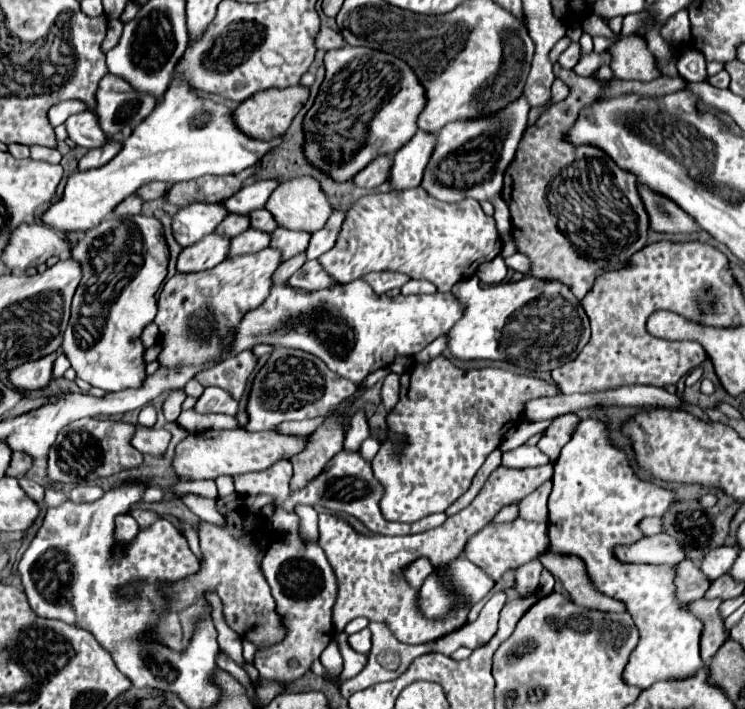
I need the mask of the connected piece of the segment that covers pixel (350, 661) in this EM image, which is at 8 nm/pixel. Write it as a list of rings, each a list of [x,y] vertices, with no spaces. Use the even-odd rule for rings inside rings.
[[[340,633],[340,635],[338,635],[340,653],[342,653],[342,657],[344,657],[344,671],[340,673],[342,679],[348,679],[348,677],[358,675],[358,673],[366,667],[366,663],[368,663],[368,657],[366,657],[366,655],[360,655],[360,653],[356,653],[356,651],[352,651],[346,639],[348,639],[346,633]]]

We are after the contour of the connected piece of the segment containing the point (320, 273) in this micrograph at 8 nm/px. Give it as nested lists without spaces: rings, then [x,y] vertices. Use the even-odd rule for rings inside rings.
[[[306,261],[290,279],[288,285],[290,287],[298,287],[298,289],[306,289],[306,291],[318,291],[324,287],[334,285],[336,281],[328,277],[328,273],[320,267],[318,261]]]

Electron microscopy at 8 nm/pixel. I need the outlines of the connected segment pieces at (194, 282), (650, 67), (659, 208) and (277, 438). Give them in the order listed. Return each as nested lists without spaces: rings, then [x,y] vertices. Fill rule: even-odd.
[[[268,247],[258,253],[228,257],[206,271],[176,273],[168,279],[160,291],[158,315],[154,319],[160,329],[158,339],[164,345],[158,357],[160,365],[200,365],[208,359],[216,359],[222,353],[222,341],[230,339],[232,329],[240,323],[242,315],[266,301],[266,295],[270,295],[270,287],[274,285],[272,275],[280,263],[280,251]]]
[[[638,35],[624,37],[614,43],[612,49],[612,71],[616,79],[636,79],[636,81],[652,81],[660,77],[658,63],[650,53],[646,41]]]
[[[638,185],[638,191],[644,201],[644,207],[648,211],[650,225],[654,231],[660,231],[660,233],[694,233],[694,231],[698,231],[698,225],[694,223],[694,219],[690,219],[670,199],[650,191],[644,185]]]
[[[228,429],[228,431],[202,431],[190,433],[176,445],[174,473],[190,479],[216,479],[220,475],[238,475],[264,471],[276,461],[292,459],[302,453],[308,445],[308,437],[298,439],[296,435],[282,435],[276,431],[250,433],[246,429]]]

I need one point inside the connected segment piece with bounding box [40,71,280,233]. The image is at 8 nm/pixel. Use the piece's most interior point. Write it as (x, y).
(185, 137)

